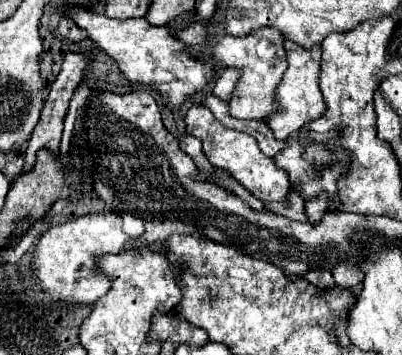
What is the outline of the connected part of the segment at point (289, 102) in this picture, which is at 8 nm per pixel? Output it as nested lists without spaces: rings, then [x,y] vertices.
[[[319,44],[309,50],[297,46],[295,50],[287,52],[287,70],[275,90],[277,110],[265,118],[267,126],[271,128],[271,132],[275,134],[277,140],[285,140],[289,134],[297,132],[307,122],[323,116],[325,100],[323,100],[323,94],[319,88],[319,74],[321,74],[321,46]]]

